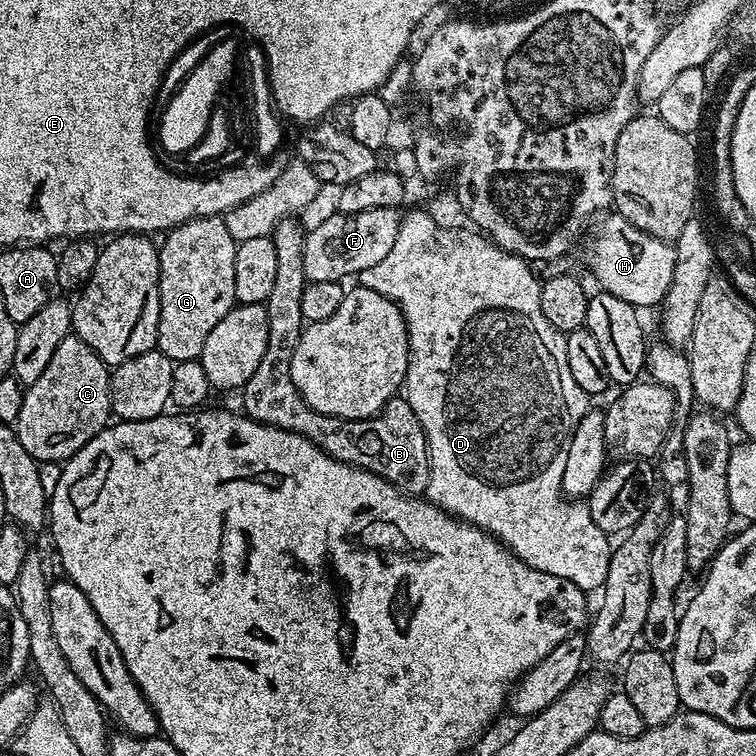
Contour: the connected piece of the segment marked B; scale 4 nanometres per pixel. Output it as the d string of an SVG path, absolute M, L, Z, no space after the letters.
M296 218L278 221L272 232L278 271L274 278L274 290L270 290L270 298L266 301L266 351L242 389L243 415L266 426L290 430L306 438L338 462L346 462L355 468L378 474L405 496L423 497L428 491L430 478L428 443L422 430L422 422L418 422L418 414L410 410L407 399L389 400L384 405L382 414L367 416L364 420L347 420L334 418L330 414L318 414L318 410L311 408L306 398L298 394L298 386L294 386L290 366L294 362L294 350L298 350L298 338L302 338L306 323L302 318L302 290L306 283L303 272L305 235L305 228Z

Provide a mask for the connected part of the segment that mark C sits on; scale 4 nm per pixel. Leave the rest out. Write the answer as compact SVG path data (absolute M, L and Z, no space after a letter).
M69 334L58 342L58 350L42 370L38 382L27 385L22 398L22 410L14 425L18 442L38 462L60 460L66 462L90 438L94 438L113 419L112 377L109 365L98 358L82 338Z

